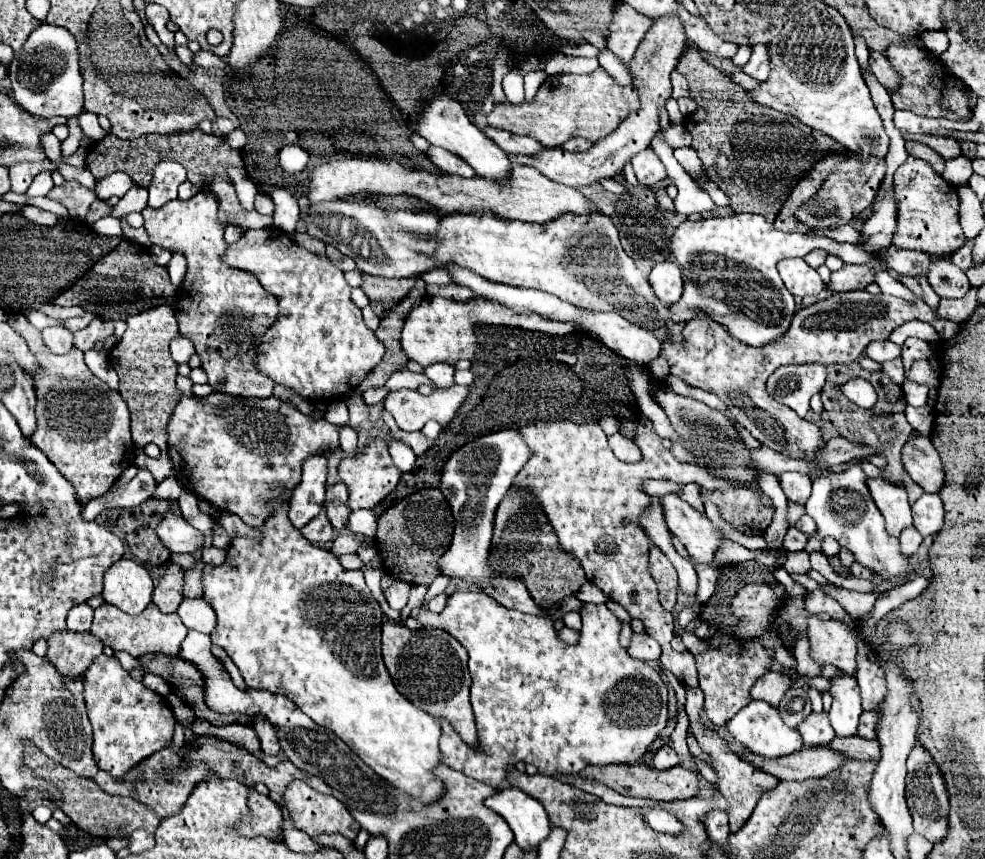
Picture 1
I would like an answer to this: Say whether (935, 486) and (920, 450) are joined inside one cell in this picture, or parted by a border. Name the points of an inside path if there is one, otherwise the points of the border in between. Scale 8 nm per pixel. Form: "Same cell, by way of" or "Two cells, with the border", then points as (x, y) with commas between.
Same cell, by way of (927, 470)

